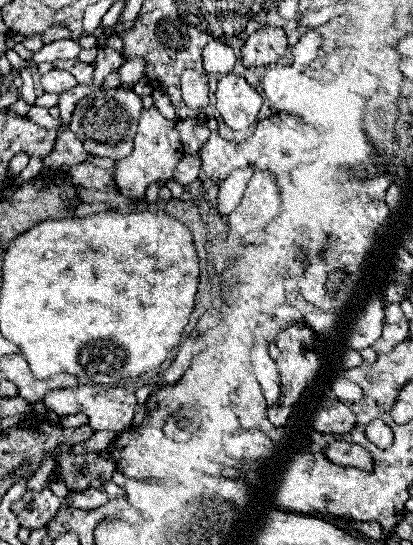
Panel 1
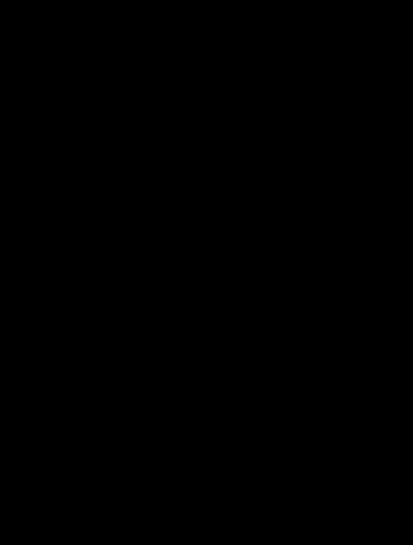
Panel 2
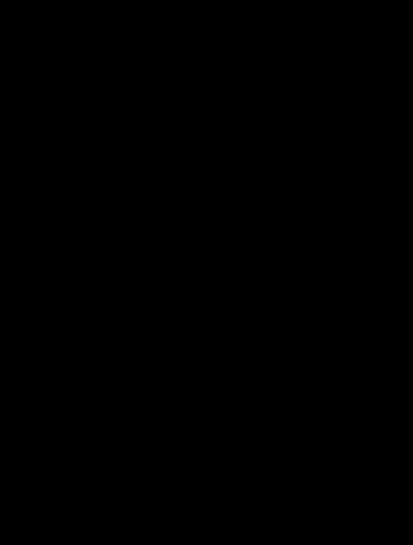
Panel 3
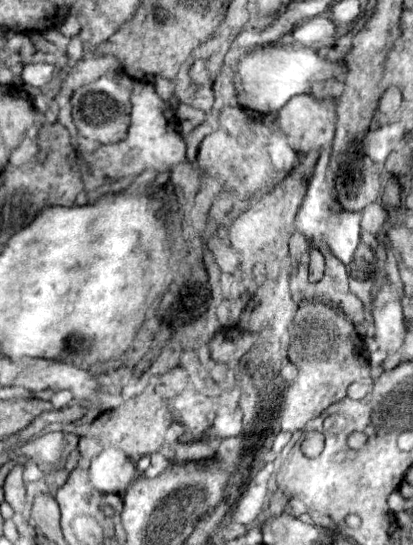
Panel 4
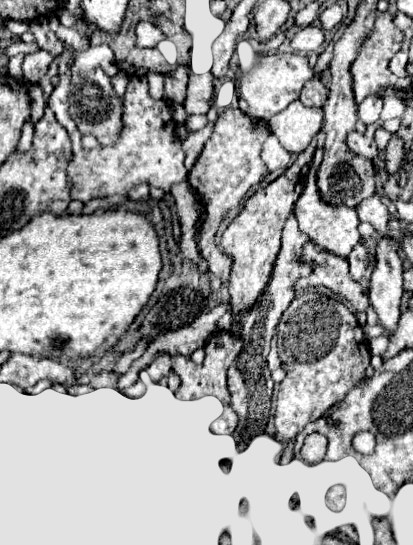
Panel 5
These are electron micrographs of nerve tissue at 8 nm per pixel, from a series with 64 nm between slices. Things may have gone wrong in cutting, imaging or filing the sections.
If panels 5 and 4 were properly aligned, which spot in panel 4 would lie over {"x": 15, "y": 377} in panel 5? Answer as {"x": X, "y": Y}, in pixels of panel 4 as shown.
{"x": 28, "y": 381}

